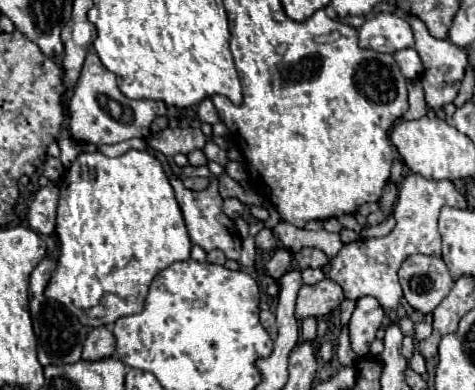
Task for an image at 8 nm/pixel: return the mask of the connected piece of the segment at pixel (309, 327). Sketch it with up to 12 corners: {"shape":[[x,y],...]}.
{"shape":[[306,317],[300,325],[302,339],[316,339],[316,317]]}

